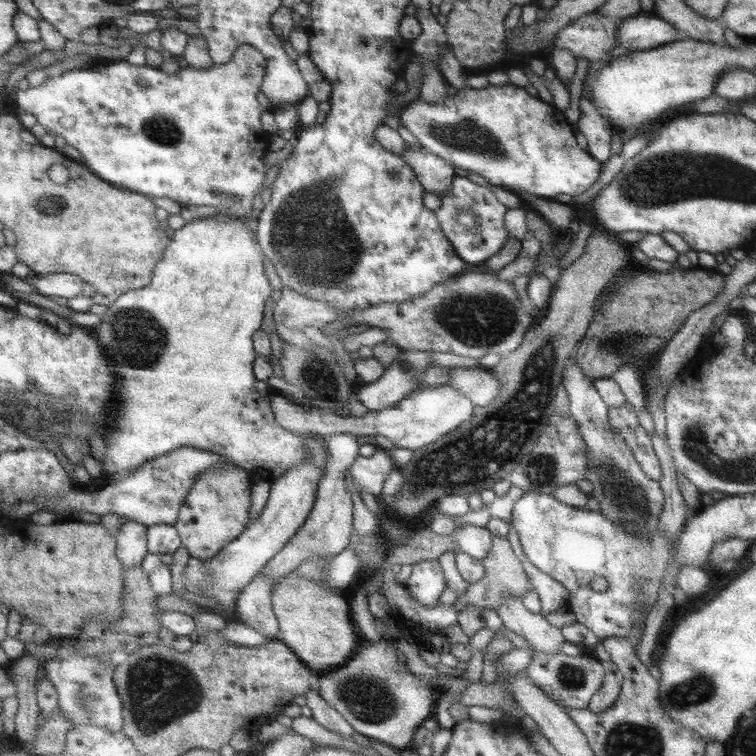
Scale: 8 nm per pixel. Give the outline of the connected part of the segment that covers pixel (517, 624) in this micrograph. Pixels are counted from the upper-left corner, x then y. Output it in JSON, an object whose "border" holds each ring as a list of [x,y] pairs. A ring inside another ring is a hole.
{"border":[[[507,598],[496,612],[503,620],[503,626],[525,638],[535,652],[556,654],[564,644],[561,628],[548,623],[544,614],[530,612],[520,598]]]}

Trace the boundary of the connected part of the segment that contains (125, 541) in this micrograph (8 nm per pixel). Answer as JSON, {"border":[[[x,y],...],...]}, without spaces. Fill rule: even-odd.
{"border":[[[130,520],[123,524],[123,527],[117,534],[119,543],[119,557],[128,568],[135,568],[144,562],[144,558],[151,553],[149,549],[148,525]]]}

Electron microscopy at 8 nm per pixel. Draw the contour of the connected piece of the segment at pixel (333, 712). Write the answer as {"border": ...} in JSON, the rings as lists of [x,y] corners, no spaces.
{"border":[[[311,690],[306,694],[308,698],[308,705],[313,710],[313,717],[323,724],[326,728],[333,730],[339,734],[343,740],[352,739],[355,727],[353,727],[345,718],[340,714],[335,706],[332,706],[319,690]]]}

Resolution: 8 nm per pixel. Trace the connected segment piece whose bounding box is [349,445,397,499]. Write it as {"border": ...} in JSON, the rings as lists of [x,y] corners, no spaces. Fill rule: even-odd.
{"border":[[[377,445],[376,452],[372,456],[368,456],[368,458],[358,456],[349,470],[358,492],[362,492],[359,489],[362,487],[380,499],[384,481],[395,469],[397,466],[389,451]]]}

